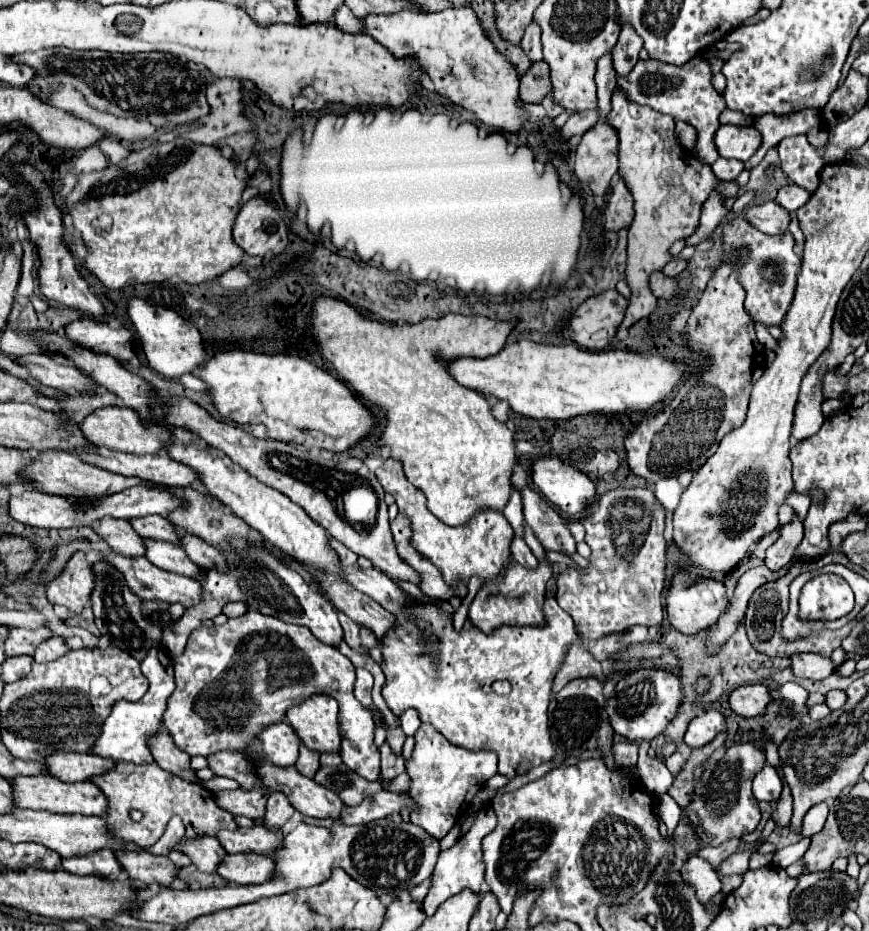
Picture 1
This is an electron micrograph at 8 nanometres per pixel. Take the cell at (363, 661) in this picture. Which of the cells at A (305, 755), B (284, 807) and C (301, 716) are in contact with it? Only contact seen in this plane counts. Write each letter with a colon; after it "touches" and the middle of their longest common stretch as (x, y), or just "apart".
A: apart
B: apart
C: apart

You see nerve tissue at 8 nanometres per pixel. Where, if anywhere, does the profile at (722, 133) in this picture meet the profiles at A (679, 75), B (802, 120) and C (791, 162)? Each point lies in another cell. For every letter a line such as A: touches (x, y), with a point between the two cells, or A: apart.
A: touches (714, 141)
B: touches (760, 145)
C: apart

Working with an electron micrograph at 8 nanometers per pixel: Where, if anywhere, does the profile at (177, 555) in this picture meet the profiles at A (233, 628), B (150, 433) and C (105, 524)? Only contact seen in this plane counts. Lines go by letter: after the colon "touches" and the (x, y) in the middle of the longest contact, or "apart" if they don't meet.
A: apart
B: apart
C: touches (146, 546)

